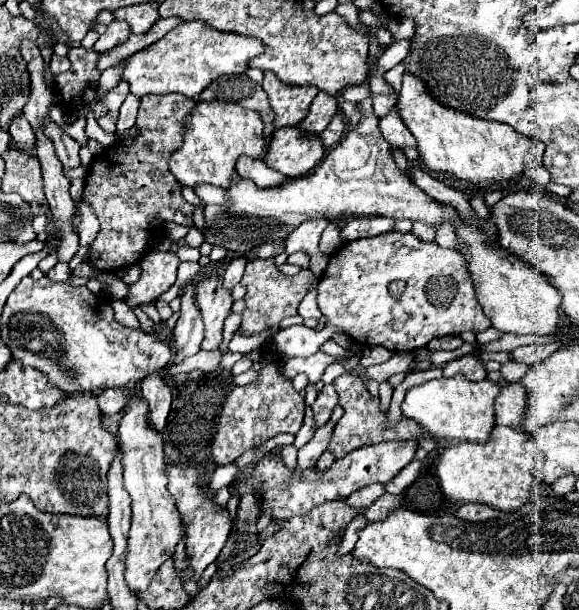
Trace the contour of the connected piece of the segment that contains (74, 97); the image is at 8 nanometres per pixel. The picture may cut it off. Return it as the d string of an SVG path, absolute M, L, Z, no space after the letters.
M72 47L68 51L68 59L72 63L70 71L56 75L56 89L58 89L58 97L60 97L60 107L66 111L76 111L78 117L86 117L88 113L94 113L94 117L102 117L110 111L118 111L120 105L124 103L128 91L128 83L120 81L114 89L110 89L108 93L100 93L100 69L98 69L98 61L100 55L96 49L84 49L84 47Z

